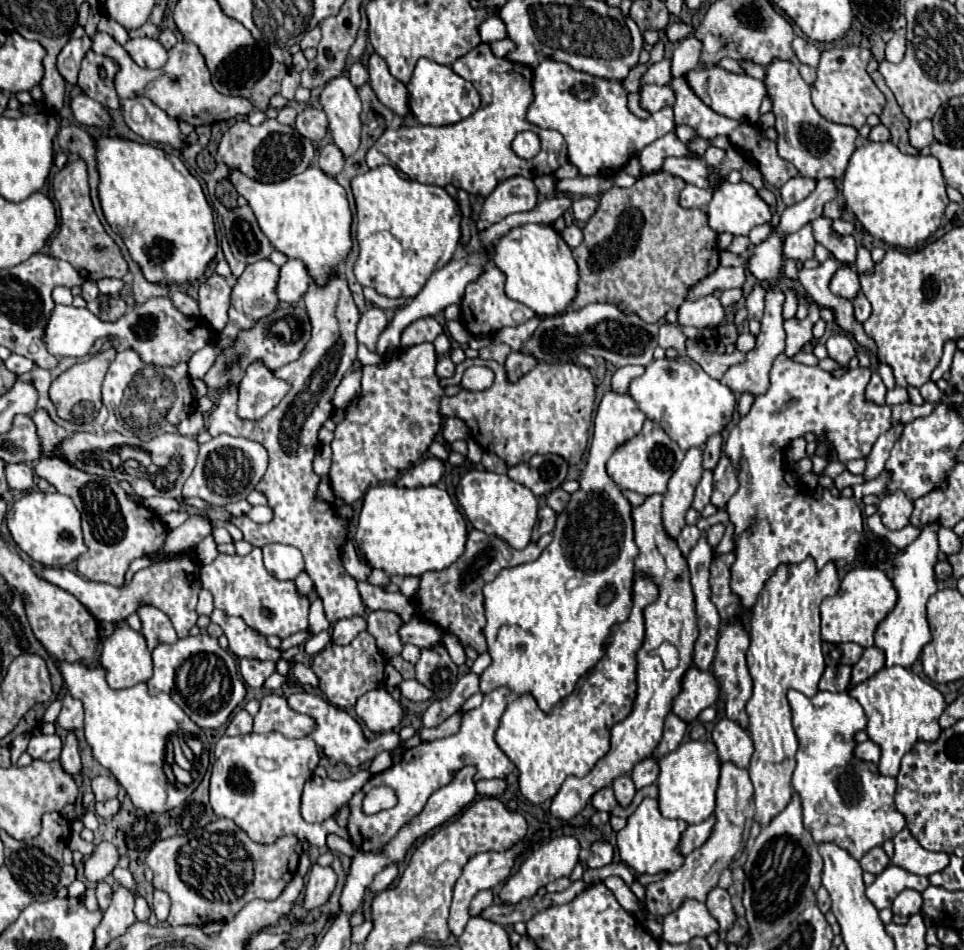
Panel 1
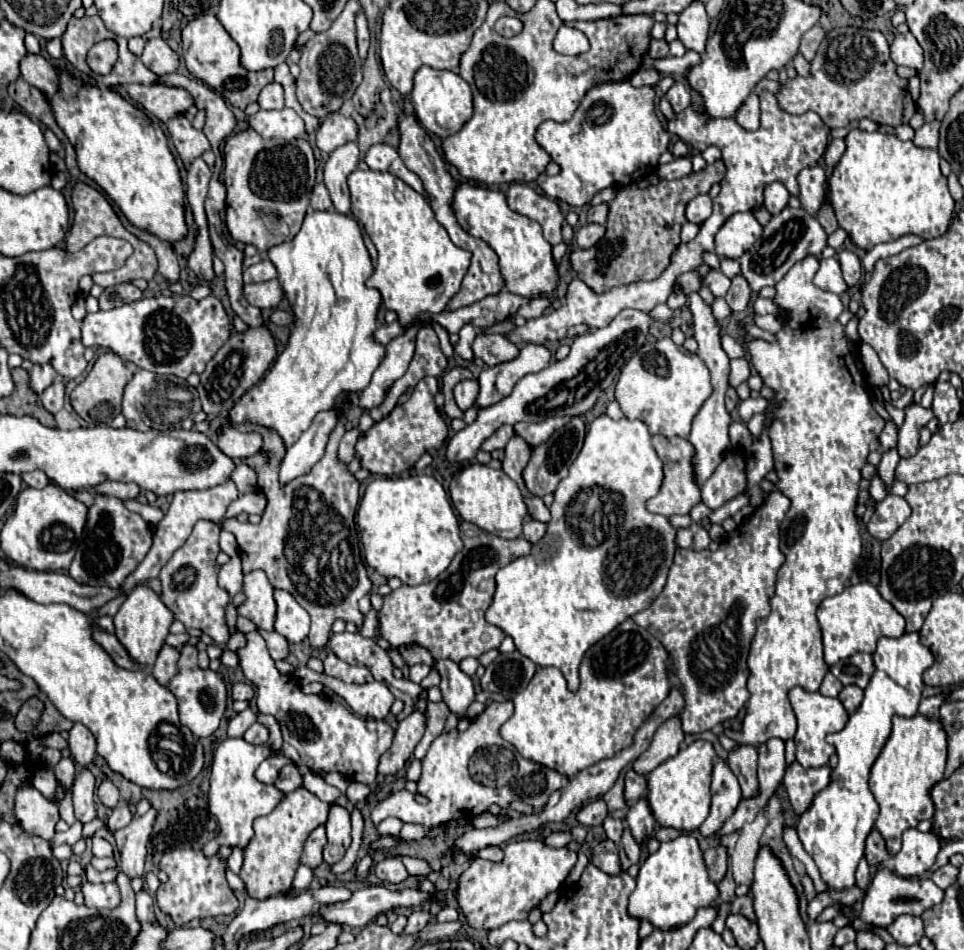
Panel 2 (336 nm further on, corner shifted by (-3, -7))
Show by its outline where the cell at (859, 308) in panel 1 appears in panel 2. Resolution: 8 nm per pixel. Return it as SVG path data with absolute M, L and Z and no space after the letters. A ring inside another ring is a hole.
M839 251L837 253L837 259L839 259L839 265L841 265L841 273L843 273L843 279L849 287L857 285L861 275L863 275L863 269L861 269L861 261L859 257L853 253L853 251Z

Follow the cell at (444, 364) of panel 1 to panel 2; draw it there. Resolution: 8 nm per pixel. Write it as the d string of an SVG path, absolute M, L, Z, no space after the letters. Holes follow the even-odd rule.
M469 379L469 381L459 381L453 389L455 393L455 403L461 411L467 411L473 403L475 403L475 397L477 397L477 381L475 379Z

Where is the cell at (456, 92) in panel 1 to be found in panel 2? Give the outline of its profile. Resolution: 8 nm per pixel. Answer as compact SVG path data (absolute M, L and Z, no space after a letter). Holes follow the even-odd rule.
M421 67L415 73L415 87L411 91L411 101L415 107L415 115L421 121L421 125L439 135L441 139L447 139L455 135L473 115L473 95L467 81L453 73L453 71L437 71L431 67Z

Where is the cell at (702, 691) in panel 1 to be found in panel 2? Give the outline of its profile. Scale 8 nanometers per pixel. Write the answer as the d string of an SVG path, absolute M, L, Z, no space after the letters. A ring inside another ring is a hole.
M671 717L669 721L665 721L657 729L657 733L655 733L649 749L637 757L637 761L633 763L633 771L639 773L639 775L651 773L663 761L667 761L669 757L673 757L679 751L681 743L683 743L681 721L679 721L679 717Z

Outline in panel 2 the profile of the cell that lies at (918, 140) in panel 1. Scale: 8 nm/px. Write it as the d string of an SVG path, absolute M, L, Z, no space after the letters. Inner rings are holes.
M939 121L925 123L921 129L915 131L915 139L913 139L913 143L915 143L917 147L937 149L937 141L939 141L939 127L941 127Z

